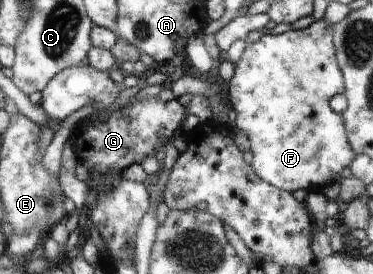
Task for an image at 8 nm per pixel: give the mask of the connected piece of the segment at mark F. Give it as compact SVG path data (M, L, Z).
M327 19L315 20L305 29L287 30L279 35L263 35L247 47L235 64L233 77L227 81L227 96L237 113L235 127L241 129L250 141L253 154L252 168L263 181L277 189L293 193L303 189L323 193L329 183L339 183L339 171L357 155L351 149L346 133L345 119L329 107L329 100L346 91L333 43L334 25Z

